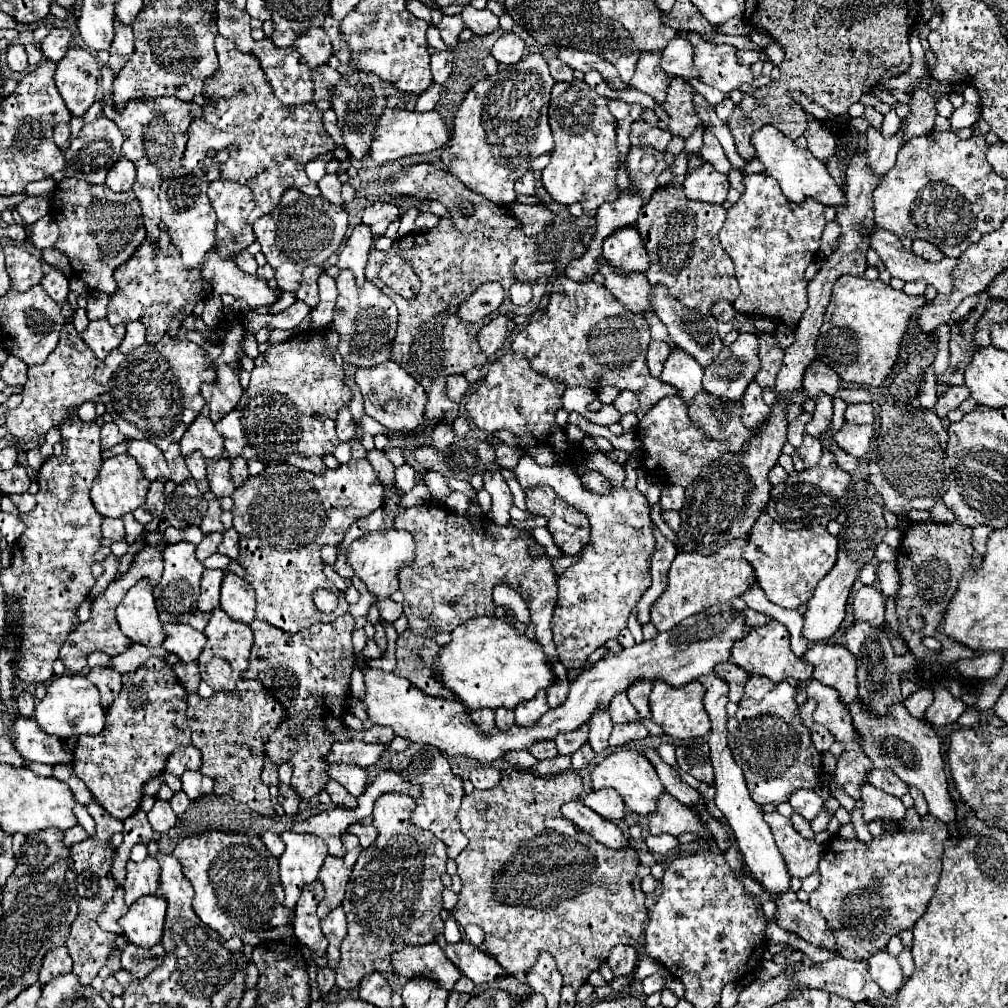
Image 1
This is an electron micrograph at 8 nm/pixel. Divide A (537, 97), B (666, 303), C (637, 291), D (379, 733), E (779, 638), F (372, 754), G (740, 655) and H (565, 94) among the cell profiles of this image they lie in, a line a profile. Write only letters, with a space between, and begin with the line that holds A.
A
B
C
D
E G
F
H

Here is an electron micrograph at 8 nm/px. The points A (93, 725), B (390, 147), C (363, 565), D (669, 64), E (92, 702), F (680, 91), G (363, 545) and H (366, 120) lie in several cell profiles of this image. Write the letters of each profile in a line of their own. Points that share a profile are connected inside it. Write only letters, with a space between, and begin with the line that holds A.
A E
B
C G
D
F
H

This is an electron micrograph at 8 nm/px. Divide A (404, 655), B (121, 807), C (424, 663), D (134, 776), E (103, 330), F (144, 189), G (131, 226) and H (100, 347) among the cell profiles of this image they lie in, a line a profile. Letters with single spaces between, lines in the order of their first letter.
A C
B D
E H
F
G

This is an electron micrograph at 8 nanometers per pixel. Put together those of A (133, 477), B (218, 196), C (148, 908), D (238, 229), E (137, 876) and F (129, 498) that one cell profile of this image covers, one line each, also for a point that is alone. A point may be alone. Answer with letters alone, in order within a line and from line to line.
A F
B D
C
E

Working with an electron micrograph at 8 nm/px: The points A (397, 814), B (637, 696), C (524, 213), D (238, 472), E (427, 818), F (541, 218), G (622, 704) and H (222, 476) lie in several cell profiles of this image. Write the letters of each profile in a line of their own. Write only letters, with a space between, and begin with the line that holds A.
A
B
C F
D
E
G
H

